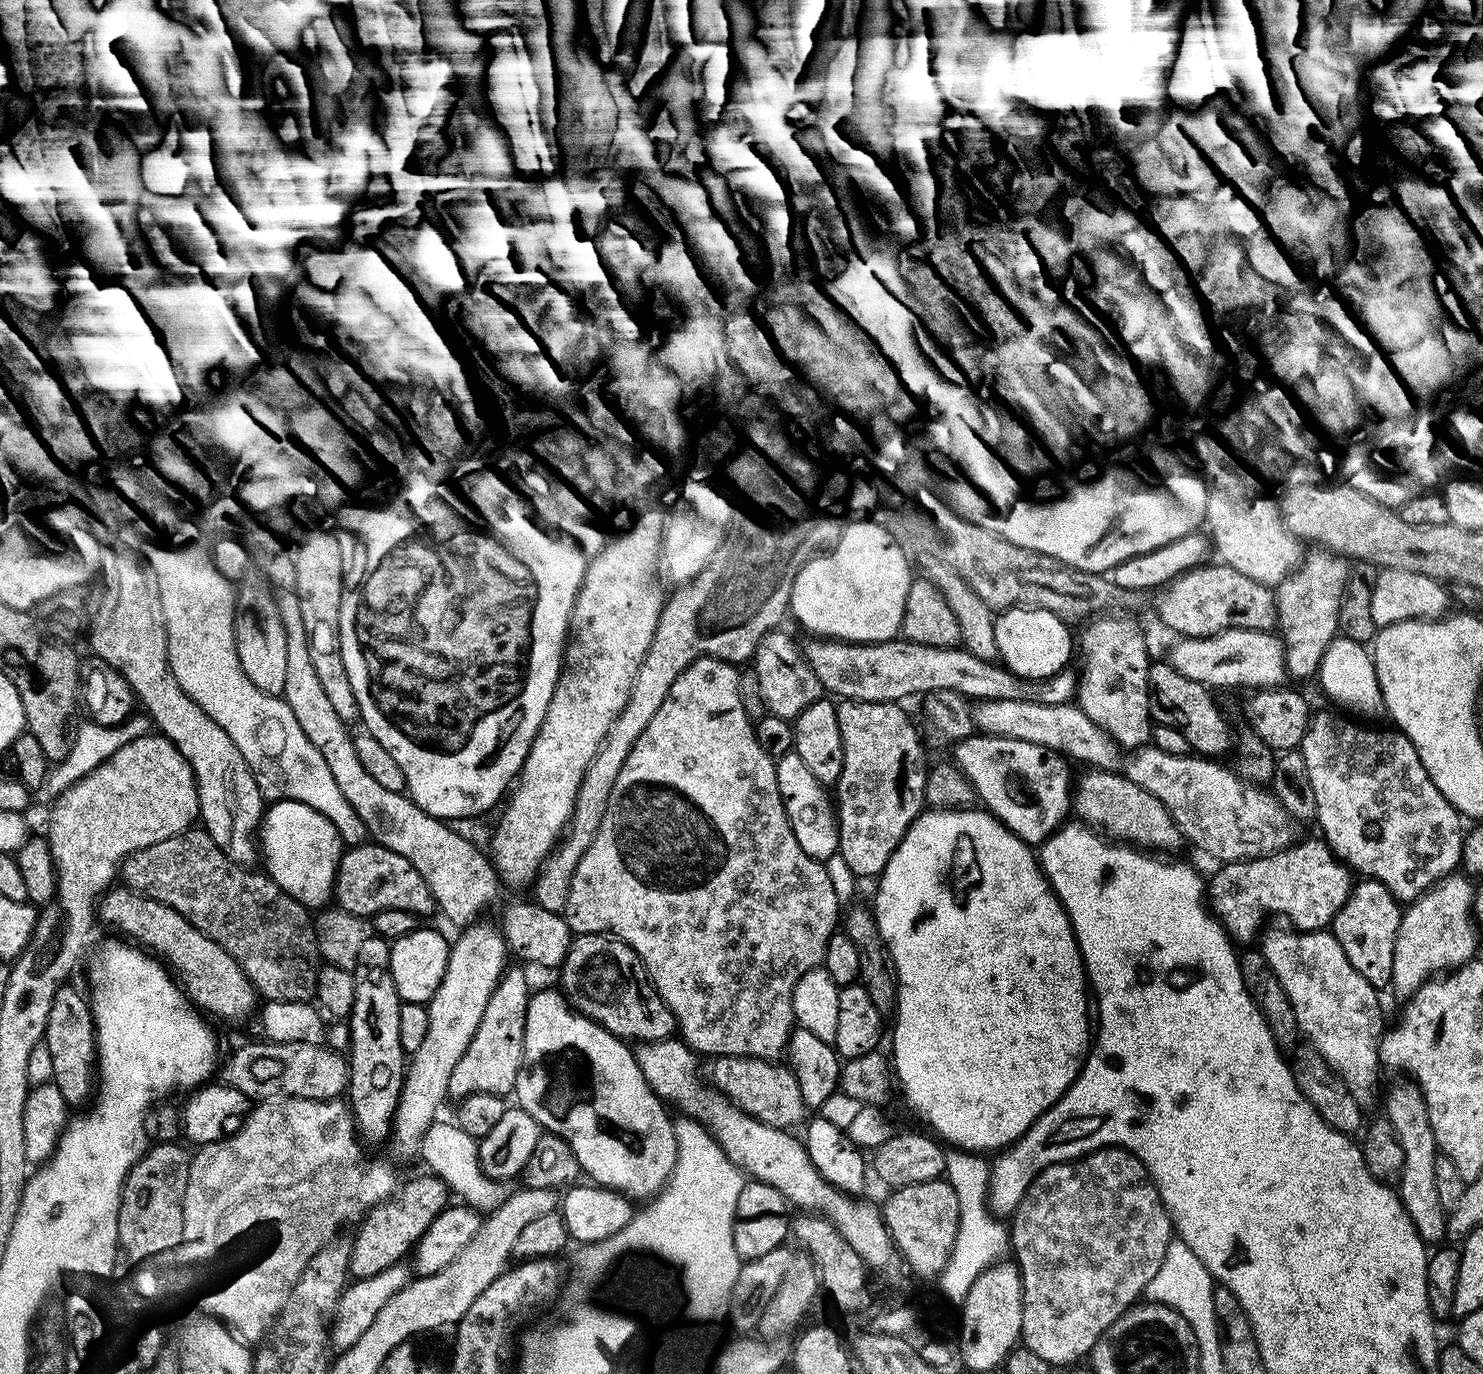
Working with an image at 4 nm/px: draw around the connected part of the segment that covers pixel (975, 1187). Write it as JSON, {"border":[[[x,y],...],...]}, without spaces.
{"border":[[[953,1147],[943,1153],[943,1175],[948,1184],[954,1186],[954,1194],[958,1194],[957,1248],[979,1250],[978,1248],[1007,1249],[1009,1247],[1009,1225],[988,1206],[991,1173],[991,1163],[983,1155],[966,1152],[963,1148],[958,1147]]]}

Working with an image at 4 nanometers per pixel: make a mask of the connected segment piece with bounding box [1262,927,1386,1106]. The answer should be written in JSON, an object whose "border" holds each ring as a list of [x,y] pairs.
{"border":[[[1287,927],[1270,928],[1263,933],[1262,951],[1266,962],[1270,962],[1270,970],[1274,970],[1278,982],[1282,982],[1282,990],[1286,990],[1290,1006],[1294,1006],[1294,1018],[1298,1018],[1301,1037],[1337,1073],[1357,1102],[1361,1106],[1368,1106],[1376,1096],[1376,1083],[1382,1073],[1380,1037],[1386,1031],[1384,1012],[1376,997],[1379,996],[1377,989],[1372,988],[1370,982],[1366,982],[1366,978],[1354,970],[1354,966],[1350,966],[1350,958],[1346,958],[1342,946],[1338,946],[1338,938],[1331,931],[1298,932]]]}

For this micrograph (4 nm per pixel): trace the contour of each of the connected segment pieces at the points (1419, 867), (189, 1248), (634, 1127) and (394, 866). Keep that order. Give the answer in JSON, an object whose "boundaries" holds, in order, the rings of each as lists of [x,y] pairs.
{"boundaries":[[[[1316,710],[1311,713],[1308,730],[1300,742],[1298,751],[1302,754],[1302,758],[1306,758],[1306,774],[1310,774],[1310,786],[1314,789],[1315,823],[1320,824],[1321,830],[1324,831],[1321,832],[1322,839],[1332,847],[1332,853],[1343,860],[1353,873],[1369,880],[1382,882],[1382,886],[1386,886],[1386,890],[1390,890],[1390,894],[1394,894],[1396,900],[1411,902],[1417,900],[1423,892],[1427,892],[1433,884],[1440,883],[1445,876],[1453,875],[1461,867],[1466,828],[1460,825],[1462,823],[1460,813],[1440,793],[1438,786],[1434,786],[1430,774],[1426,774],[1426,766],[1422,766],[1422,758],[1418,758],[1418,750],[1414,750],[1410,738],[1406,738],[1399,730],[1391,731],[1387,732],[1384,728],[1363,728],[1362,725],[1355,724],[1344,716],[1335,716],[1332,712],[1317,712]]],[[[286,1097],[284,1099],[265,1100],[257,1103],[248,1113],[248,1119],[233,1136],[226,1136],[215,1144],[206,1144],[199,1149],[200,1153],[192,1156],[190,1178],[186,1178],[186,1199],[182,1201],[182,1238],[184,1245],[180,1248],[183,1263],[200,1279],[205,1292],[200,1296],[201,1313],[217,1317],[224,1321],[241,1340],[245,1342],[260,1342],[267,1337],[271,1327],[276,1323],[280,1312],[286,1306],[294,1286],[312,1261],[326,1245],[333,1243],[340,1232],[340,1227],[347,1220],[357,1221],[360,1217],[372,1211],[377,1204],[397,1191],[396,1172],[384,1160],[367,1160],[365,1149],[358,1139],[356,1121],[343,1099],[307,1100],[306,1098]]],[[[553,988],[533,991],[528,997],[524,1061],[516,1079],[515,1103],[536,1119],[544,1130],[562,1137],[570,1150],[574,1150],[581,1173],[585,1177],[589,1176],[587,1179],[593,1185],[610,1188],[633,1201],[647,1201],[667,1184],[676,1164],[673,1117],[668,1116],[669,1109],[665,1101],[652,1093],[638,1066],[635,1051],[625,1041],[607,1032],[601,1024],[595,1024],[576,1011],[563,991]]],[[[375,842],[349,847],[341,855],[334,900],[342,911],[352,912],[361,918],[371,918],[382,910],[406,910],[417,918],[437,911],[431,891],[414,866],[400,854]]]]}

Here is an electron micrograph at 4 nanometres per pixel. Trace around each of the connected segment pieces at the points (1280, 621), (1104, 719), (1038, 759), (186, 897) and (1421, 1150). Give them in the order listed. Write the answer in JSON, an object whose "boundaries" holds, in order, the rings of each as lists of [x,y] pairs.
{"boundaries":[[[[1321,548],[1309,549],[1300,563],[1298,569],[1293,571],[1289,577],[1277,586],[1276,610],[1277,610],[1277,631],[1284,643],[1285,662],[1287,675],[1293,679],[1302,680],[1310,676],[1315,677],[1320,669],[1322,656],[1329,645],[1339,633],[1339,611],[1341,603],[1346,594],[1346,586],[1352,574],[1348,572],[1349,561],[1341,556],[1335,555]]],[[[1101,614],[1083,625],[1084,633],[1078,636],[1078,648],[1084,651],[1084,669],[1078,672],[1075,699],[1079,707],[1106,735],[1124,750],[1143,748],[1152,740],[1154,721],[1148,709],[1148,644],[1140,624],[1128,614]]],[[[983,734],[968,736],[955,748],[954,763],[972,784],[979,803],[1029,846],[1043,844],[1069,819],[1074,804],[1074,772],[1072,776],[1069,761],[1059,752],[1012,737]]],[[[193,826],[173,838],[156,842],[152,846],[134,851],[124,859],[118,869],[121,883],[132,891],[170,906],[196,929],[220,946],[240,966],[265,1001],[302,1001],[315,997],[320,969],[320,948],[317,946],[315,925],[311,919],[302,920],[303,905],[287,896],[265,873],[235,863],[217,846],[207,831]]],[[[1415,1083],[1396,1084],[1388,1092],[1388,1101],[1384,1108],[1390,1126],[1394,1126],[1394,1134],[1398,1134],[1398,1142],[1402,1142],[1402,1154],[1406,1154],[1406,1162],[1402,1166],[1402,1178],[1398,1185],[1398,1195],[1404,1204],[1415,1229],[1427,1245],[1439,1245],[1446,1236],[1440,1228],[1440,1219],[1446,1215],[1441,1199],[1438,1198],[1438,1178],[1436,1177],[1436,1158],[1438,1149],[1434,1130],[1430,1130],[1430,1114],[1426,1110],[1424,1095]]]]}

